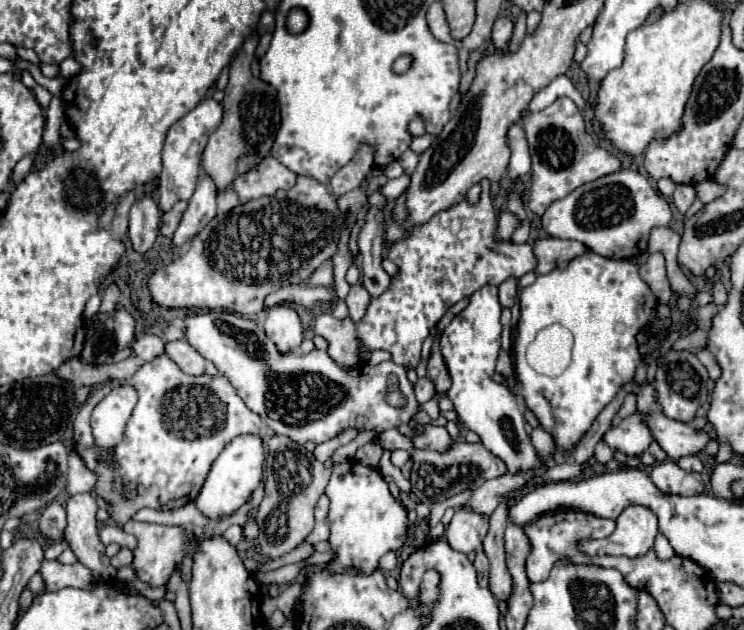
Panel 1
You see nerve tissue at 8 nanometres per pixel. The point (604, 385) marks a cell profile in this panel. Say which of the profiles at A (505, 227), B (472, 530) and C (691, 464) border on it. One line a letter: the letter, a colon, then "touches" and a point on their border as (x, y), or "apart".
A: apart
B: apart
C: apart

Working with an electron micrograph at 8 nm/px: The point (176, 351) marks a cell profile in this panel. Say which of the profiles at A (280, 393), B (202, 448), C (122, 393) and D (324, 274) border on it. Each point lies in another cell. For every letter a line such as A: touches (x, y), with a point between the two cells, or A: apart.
A: touches (201, 355)
B: touches (185, 372)
C: apart
D: apart

